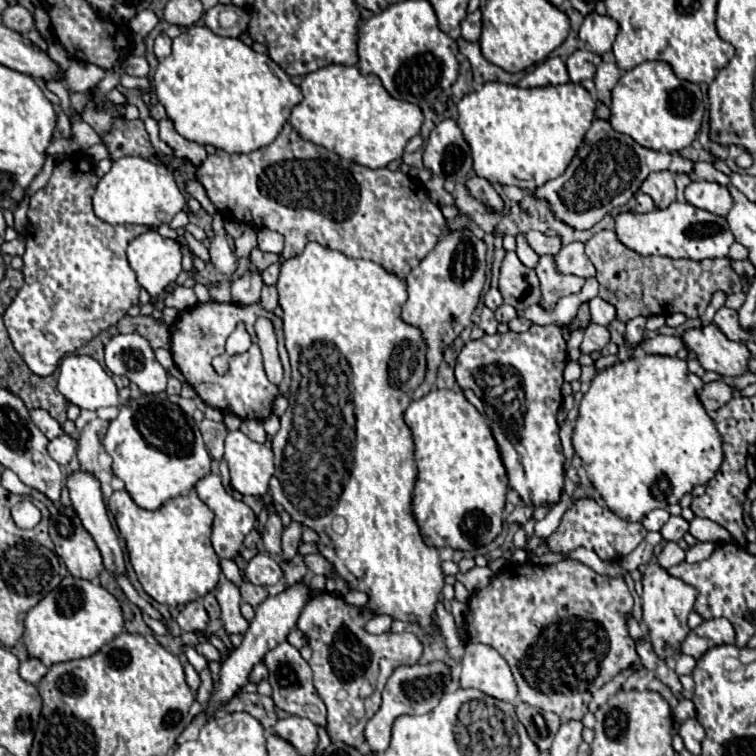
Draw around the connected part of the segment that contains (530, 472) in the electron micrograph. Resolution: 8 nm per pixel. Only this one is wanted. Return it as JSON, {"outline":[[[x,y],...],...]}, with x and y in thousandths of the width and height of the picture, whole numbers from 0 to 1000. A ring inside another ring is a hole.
{"outline":[[[704,430],[696,440],[669,440],[669,443],[640,443],[632,451],[619,451],[603,475],[603,507],[611,515],[624,515],[640,533],[643,549],[648,554],[648,567],[661,591],[667,618],[672,623],[675,647],[685,649],[685,655],[704,668],[733,668],[741,660],[746,644],[746,602],[738,578],[735,546],[743,536],[741,512],[746,507],[743,491],[749,485],[749,451],[743,448],[743,438],[738,430]]]}

